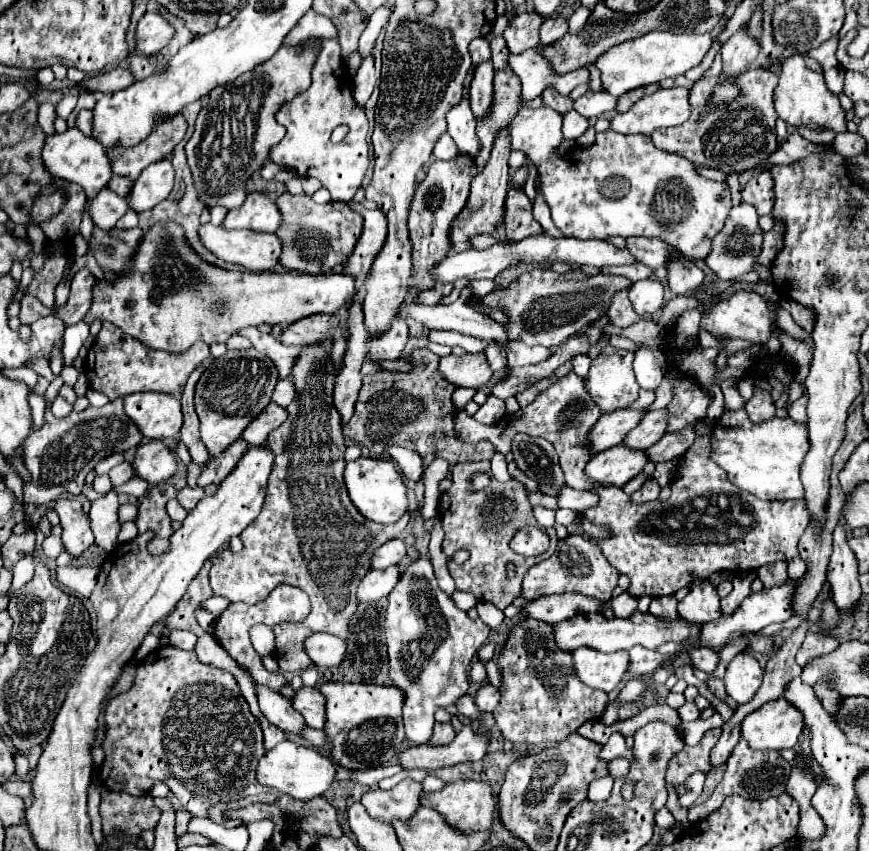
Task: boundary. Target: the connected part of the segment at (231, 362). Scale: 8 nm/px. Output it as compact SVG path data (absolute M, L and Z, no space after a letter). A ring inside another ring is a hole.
M256 349L226 351L214 359L196 385L196 413L200 417L200 435L212 457L218 457L234 443L246 425L270 403L270 395L278 383L278 371L270 357Z

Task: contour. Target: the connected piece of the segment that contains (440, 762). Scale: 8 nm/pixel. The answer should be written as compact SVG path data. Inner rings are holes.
M462 727L450 745L408 747L398 755L398 763L402 769L432 771L432 769L452 767L464 761L480 761L486 755L486 747L488 747L486 735L480 735L470 727Z

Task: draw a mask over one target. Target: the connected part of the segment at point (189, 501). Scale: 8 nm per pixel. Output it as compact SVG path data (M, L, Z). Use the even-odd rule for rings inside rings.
M206 485L206 487L184 487L182 491L178 491L178 501L180 505L186 509L186 511L192 511L194 505L206 497L206 495L212 495L216 491L216 485Z

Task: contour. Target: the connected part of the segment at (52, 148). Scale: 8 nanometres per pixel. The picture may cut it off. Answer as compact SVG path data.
M70 127L64 133L46 135L46 141L42 147L42 161L46 165L46 171L50 171L52 177L60 177L60 179L80 185L86 191L88 199L94 199L96 193L100 189L104 189L112 177L110 161L108 161L104 147L98 141L94 141L92 137L84 135L76 127Z

